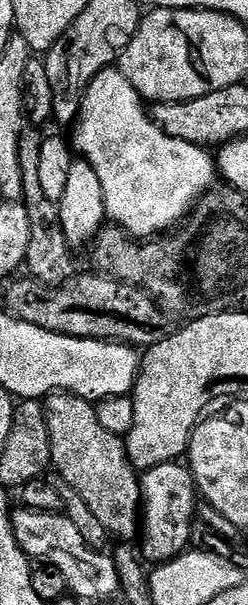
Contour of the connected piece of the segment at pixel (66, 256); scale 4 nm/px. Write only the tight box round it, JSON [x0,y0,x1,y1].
[18,130,76,287]

